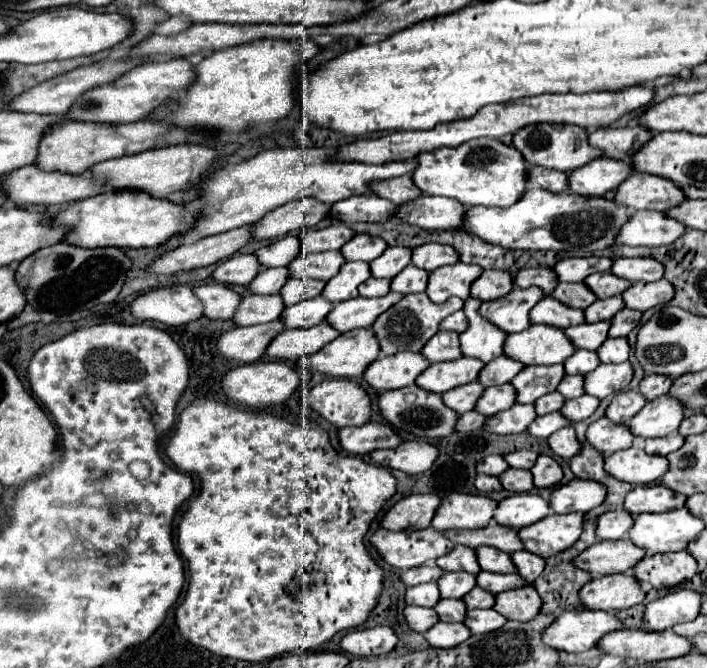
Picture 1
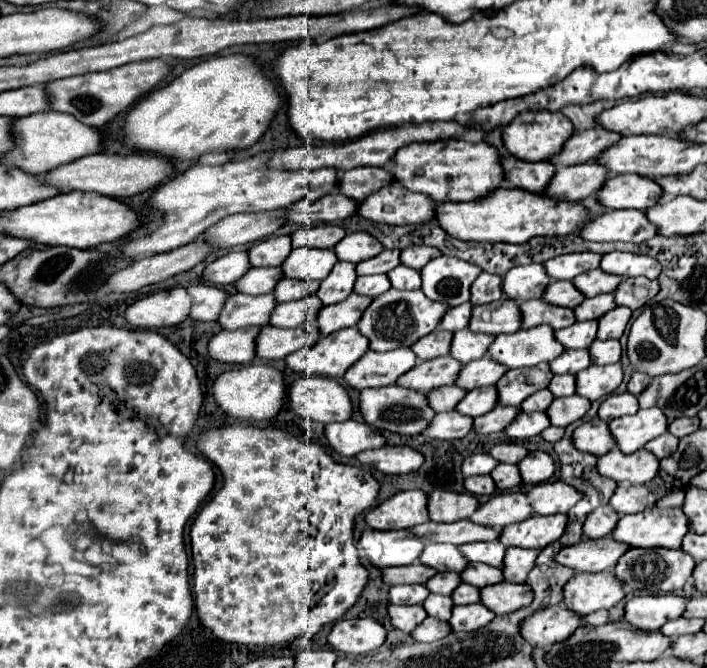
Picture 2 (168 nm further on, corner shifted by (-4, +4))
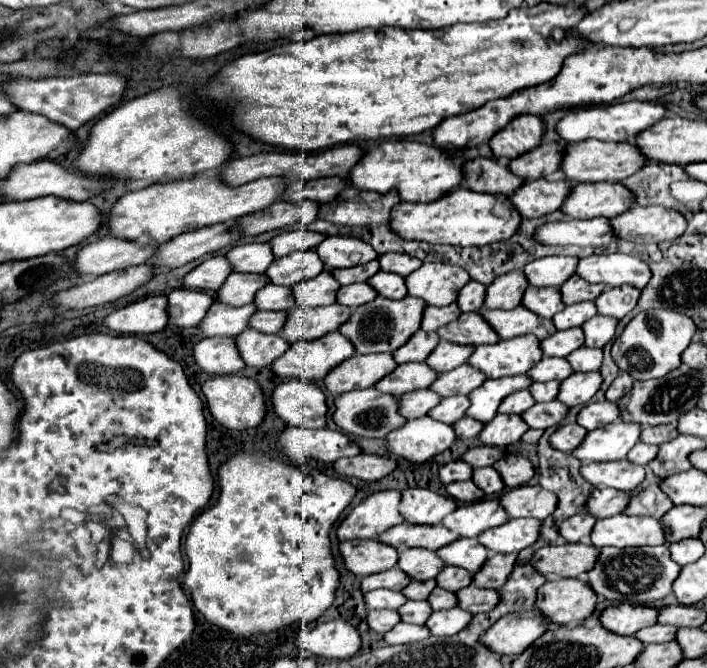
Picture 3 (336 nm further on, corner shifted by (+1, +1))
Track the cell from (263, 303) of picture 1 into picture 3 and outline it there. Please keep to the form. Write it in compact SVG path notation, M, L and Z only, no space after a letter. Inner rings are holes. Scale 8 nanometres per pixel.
M214 301L208 309L208 315L202 319L202 333L204 337L236 337L250 325L250 317L256 313L256 305L248 303L244 307L232 307L222 301Z

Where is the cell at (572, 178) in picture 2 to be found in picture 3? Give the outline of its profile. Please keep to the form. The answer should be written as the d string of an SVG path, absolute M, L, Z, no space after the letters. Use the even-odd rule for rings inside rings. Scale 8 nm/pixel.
M536 179L524 183L524 187L520 187L520 191L516 191L516 195L512 195L510 199L520 215L524 215L524 219L532 219L558 211L566 201L568 193L570 185L566 179Z

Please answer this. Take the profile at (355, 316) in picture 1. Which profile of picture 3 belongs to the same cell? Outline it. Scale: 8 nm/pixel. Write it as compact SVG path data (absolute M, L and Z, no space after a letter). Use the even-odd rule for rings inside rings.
M340 303L326 305L326 307L316 307L316 309L298 307L288 317L280 335L284 335L284 339L288 339L290 343L314 341L314 339L324 337L326 333L336 331L342 323L348 321L350 313L352 311L344 305L340 305Z

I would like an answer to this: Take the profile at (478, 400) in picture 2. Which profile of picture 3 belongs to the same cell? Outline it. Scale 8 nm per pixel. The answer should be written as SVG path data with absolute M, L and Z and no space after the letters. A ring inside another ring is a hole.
M456 395L452 399L442 399L440 405L436 405L428 415L440 419L442 423L456 423L466 415L468 407L470 407L468 395Z

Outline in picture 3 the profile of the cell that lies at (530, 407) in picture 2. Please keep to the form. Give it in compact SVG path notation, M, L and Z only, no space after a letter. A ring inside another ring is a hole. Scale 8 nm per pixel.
M516 391L516 395L508 395L508 399L504 399L500 413L524 413L532 405L536 405L536 401L532 399L530 391Z

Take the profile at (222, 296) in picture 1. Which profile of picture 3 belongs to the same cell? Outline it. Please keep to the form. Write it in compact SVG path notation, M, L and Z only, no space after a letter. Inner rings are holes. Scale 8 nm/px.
M176 289L168 293L168 315L170 323L178 327L198 327L200 319L208 313L214 299L196 289Z

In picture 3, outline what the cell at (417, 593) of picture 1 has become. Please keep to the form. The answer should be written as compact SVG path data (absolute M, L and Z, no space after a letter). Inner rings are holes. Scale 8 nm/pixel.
M376 589L364 595L368 609L400 609L408 599L400 591Z

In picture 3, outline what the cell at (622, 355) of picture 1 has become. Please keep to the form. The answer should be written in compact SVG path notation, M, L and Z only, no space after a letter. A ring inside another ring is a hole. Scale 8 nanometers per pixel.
M580 347L572 355L566 357L572 363L574 371L600 371L602 367L602 349Z

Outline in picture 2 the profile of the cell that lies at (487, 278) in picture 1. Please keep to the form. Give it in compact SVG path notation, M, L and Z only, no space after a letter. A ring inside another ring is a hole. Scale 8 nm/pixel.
M481 272L477 280L471 284L471 304L477 306L477 304L489 304L499 300L503 296L501 280L503 280L501 276Z

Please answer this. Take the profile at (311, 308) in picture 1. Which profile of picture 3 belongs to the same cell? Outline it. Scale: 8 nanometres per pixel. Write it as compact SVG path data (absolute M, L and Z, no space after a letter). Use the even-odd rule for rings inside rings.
M256 311L256 315L252 315L250 327L264 333L280 333L288 319L288 313L290 311Z

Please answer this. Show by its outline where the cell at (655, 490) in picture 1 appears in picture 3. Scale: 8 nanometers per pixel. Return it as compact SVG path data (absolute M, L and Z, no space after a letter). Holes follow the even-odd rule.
M598 487L590 495L588 511L596 519L604 519L604 517L612 517L612 515L624 513L628 503L630 503L630 495L628 493L616 491L616 489L608 489L608 487Z

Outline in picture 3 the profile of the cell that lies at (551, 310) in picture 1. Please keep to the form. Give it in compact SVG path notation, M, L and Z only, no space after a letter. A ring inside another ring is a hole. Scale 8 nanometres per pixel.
M522 305L508 311L484 309L480 313L484 315L484 319L488 319L488 323L492 323L500 339L512 339L512 337L520 337L528 333L536 335L538 339L546 339L552 333L556 333L552 319L542 319Z

